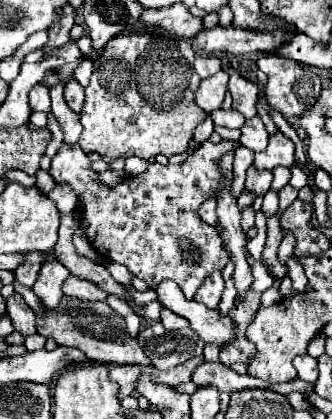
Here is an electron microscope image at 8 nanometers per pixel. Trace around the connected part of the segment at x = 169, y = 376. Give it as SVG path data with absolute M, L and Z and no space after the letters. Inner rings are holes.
M198 356L198 358L190 358L188 362L184 362L184 364L176 366L176 368L172 368L172 370L168 370L168 372L160 372L160 370L156 370L156 368L150 368L150 370L146 370L146 372L152 374L154 382L164 382L164 384L168 384L168 386L180 386L180 384L192 380L192 374L194 374L196 366L202 364L202 362L204 362L204 356Z

